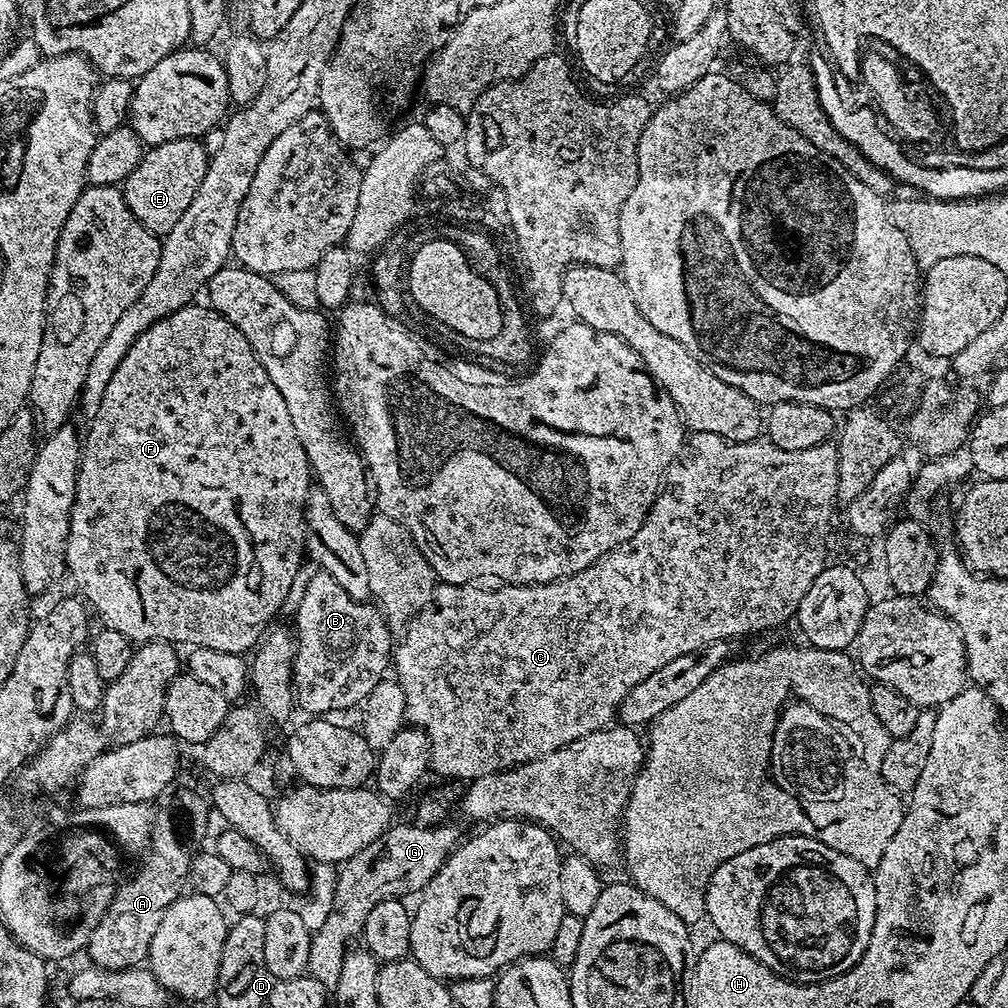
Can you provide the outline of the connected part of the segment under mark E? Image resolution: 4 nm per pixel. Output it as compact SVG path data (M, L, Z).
M193 138L155 145L126 181L129 207L152 232L173 232L185 223L186 217L195 209L210 176L208 152L200 144L203 143Z

